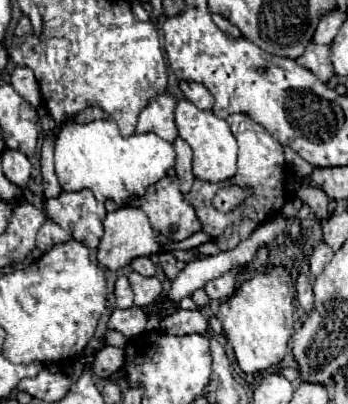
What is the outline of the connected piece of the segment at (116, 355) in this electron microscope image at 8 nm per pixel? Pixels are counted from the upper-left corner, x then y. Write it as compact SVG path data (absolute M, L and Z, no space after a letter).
M105 345L95 353L91 369L99 377L111 377L115 371L123 367L123 363L125 363L125 349Z

